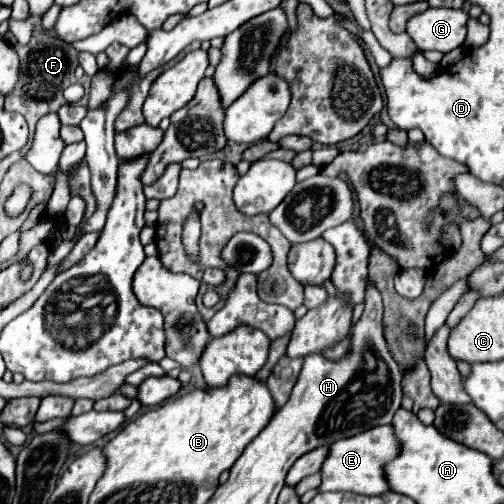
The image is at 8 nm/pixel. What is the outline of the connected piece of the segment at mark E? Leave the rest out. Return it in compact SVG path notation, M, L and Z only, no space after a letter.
M392 426L384 428L370 428L352 438L338 440L330 444L328 456L320 468L322 482L318 492L332 492L332 490L346 490L354 494L384 494L388 486L384 484L384 472L380 472L382 464L396 456L396 436L392 436Z

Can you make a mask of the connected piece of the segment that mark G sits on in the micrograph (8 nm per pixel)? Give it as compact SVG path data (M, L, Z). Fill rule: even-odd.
M428 8L408 20L406 34L422 52L438 50L446 54L464 44L466 20L468 14L464 10Z

